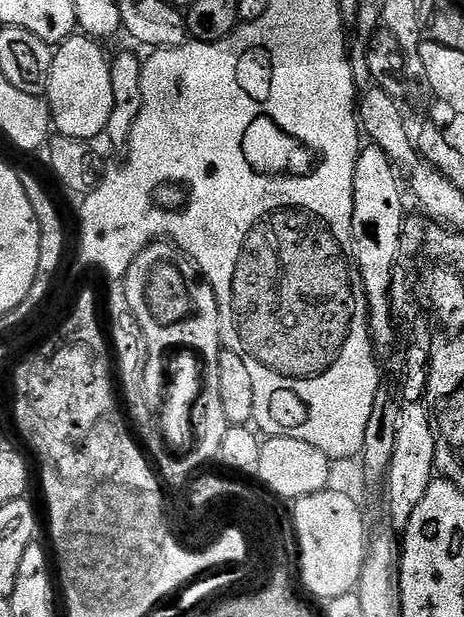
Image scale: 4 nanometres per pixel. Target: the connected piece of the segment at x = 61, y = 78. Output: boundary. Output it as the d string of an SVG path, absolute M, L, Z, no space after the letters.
M74 33L56 47L51 64L47 101L52 125L62 138L88 143L89 138L102 137L111 120L115 92L111 92L111 58L101 51L102 43L84 33Z

